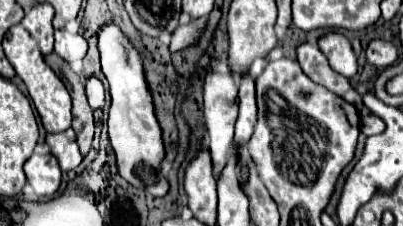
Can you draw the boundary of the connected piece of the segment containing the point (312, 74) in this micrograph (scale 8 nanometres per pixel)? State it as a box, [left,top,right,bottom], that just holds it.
[297,44,361,106]

